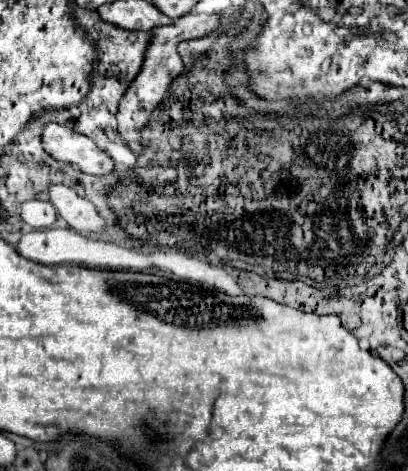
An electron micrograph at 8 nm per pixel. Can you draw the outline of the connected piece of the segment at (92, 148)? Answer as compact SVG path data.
M48 124L44 126L40 140L44 150L52 158L64 160L68 164L76 164L86 174L104 176L114 168L110 156L104 150L100 150L92 140L88 140L84 134L76 132L74 128L62 124Z

